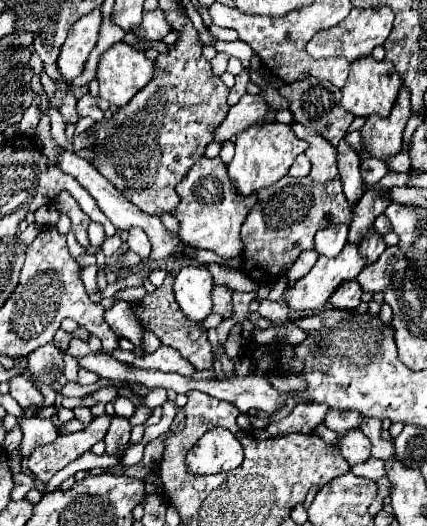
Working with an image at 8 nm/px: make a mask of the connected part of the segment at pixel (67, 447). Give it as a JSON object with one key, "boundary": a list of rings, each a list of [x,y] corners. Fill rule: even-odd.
{"boundary":[[[107,414],[97,416],[83,432],[57,436],[55,442],[35,448],[27,460],[29,472],[47,484],[55,472],[59,472],[69,462],[77,460],[83,452],[89,452],[93,444],[103,440],[105,430],[109,428],[109,422],[111,422],[111,416]]]}

